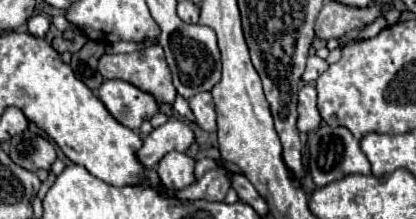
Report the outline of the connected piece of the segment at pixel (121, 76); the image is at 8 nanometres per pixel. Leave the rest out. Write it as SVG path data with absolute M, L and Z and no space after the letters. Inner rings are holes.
M149 46L145 50L139 52L131 52L131 54L103 54L99 58L99 72L103 74L105 80L125 80L129 84L135 84L139 90L145 90L147 94L153 94L155 102L161 104L173 104L177 90L173 86L173 78L171 78L171 70L165 62L165 54L161 50L161 46Z

